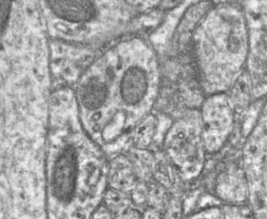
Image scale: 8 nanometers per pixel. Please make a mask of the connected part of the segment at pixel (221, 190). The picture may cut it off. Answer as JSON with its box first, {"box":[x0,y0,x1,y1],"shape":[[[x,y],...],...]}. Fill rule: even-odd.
{"box":[213,160,248,203],"shape":[[[240,160],[226,164],[225,169],[216,178],[213,192],[223,203],[247,203],[248,186]]]}

